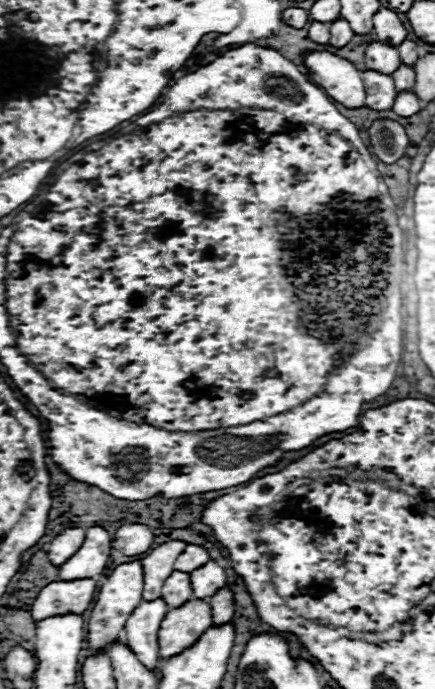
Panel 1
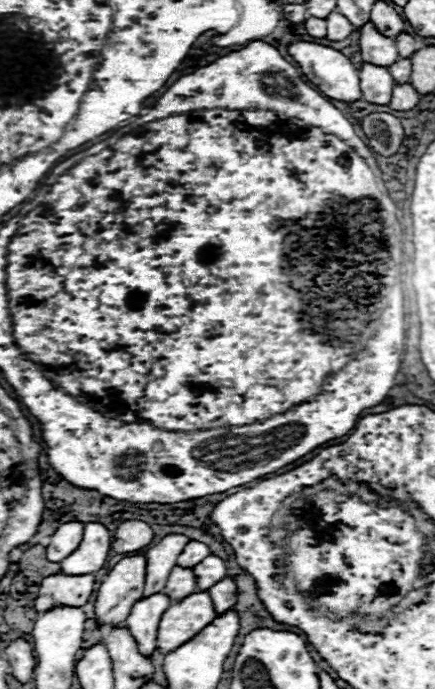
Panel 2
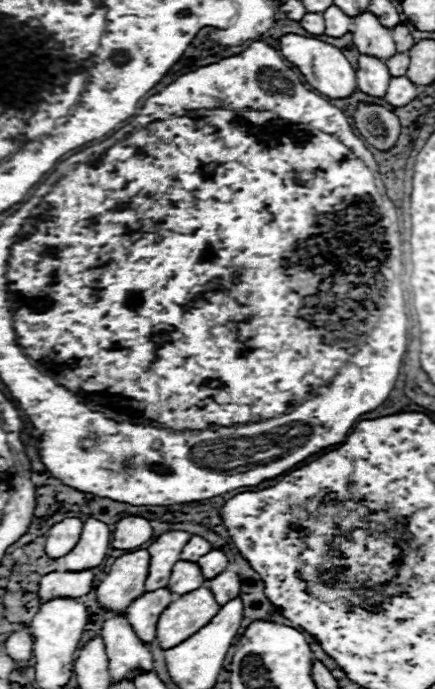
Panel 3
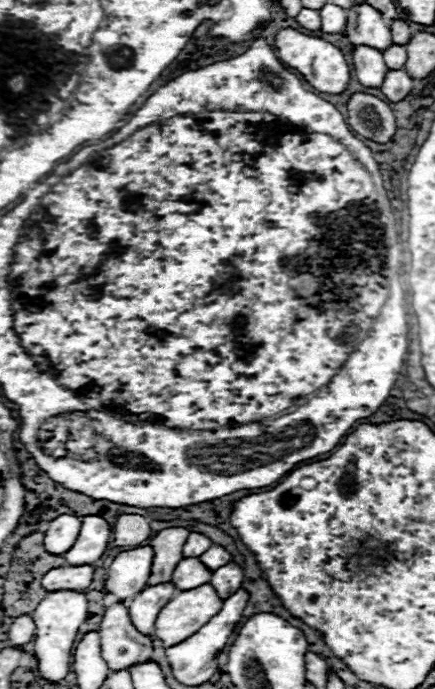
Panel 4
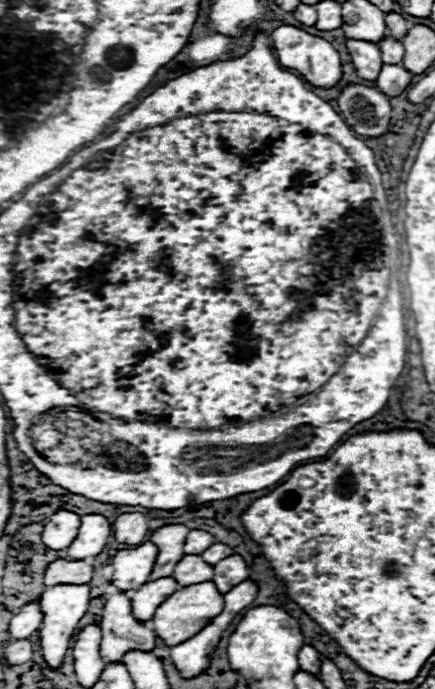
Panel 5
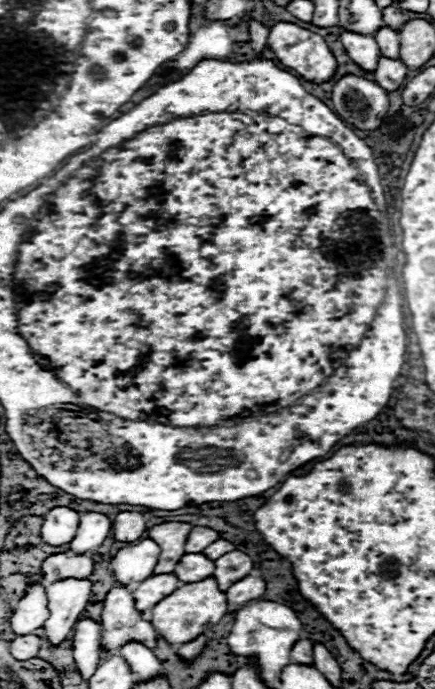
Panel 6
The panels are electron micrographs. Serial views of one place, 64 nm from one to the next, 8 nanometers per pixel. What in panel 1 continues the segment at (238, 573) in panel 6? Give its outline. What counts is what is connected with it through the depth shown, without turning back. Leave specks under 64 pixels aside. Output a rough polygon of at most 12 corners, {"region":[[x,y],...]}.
{"region":[[228,586],[210,600],[216,626],[232,622],[234,594]]}

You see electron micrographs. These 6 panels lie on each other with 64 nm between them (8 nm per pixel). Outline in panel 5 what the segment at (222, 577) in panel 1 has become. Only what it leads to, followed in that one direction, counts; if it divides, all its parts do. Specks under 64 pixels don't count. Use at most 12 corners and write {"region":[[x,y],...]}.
{"region":[[222,544],[210,546],[202,560],[216,566],[232,556],[232,550]]}

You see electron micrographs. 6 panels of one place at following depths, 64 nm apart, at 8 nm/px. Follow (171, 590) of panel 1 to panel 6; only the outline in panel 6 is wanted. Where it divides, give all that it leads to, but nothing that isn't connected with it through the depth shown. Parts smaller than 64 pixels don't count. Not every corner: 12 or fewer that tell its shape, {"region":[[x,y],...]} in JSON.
{"region":[[184,554],[178,580],[200,582],[214,574],[204,554]]}

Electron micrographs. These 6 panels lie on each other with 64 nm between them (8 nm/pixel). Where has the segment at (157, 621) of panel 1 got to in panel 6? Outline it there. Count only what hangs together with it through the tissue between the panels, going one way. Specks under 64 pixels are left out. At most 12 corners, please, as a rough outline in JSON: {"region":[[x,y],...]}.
{"region":[[174,574],[146,578],[132,592],[140,614],[182,586]]}

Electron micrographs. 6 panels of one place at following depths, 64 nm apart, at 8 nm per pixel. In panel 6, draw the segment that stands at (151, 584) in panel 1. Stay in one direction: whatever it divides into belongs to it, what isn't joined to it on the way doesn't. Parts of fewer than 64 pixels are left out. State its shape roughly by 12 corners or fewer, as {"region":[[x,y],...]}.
{"region":[[164,522],[148,530],[162,550],[154,574],[174,572],[192,526]]}

